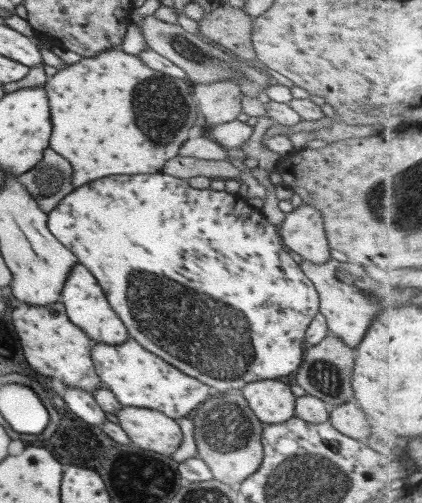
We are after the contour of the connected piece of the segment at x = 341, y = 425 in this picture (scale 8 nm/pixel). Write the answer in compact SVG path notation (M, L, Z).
M353 400L336 405L329 410L328 421L340 434L363 441L370 434L370 425L358 406Z

